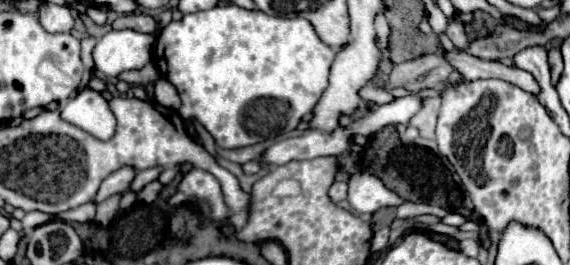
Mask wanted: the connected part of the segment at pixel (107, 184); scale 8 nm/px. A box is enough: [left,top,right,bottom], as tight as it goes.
[95,166,135,204]

